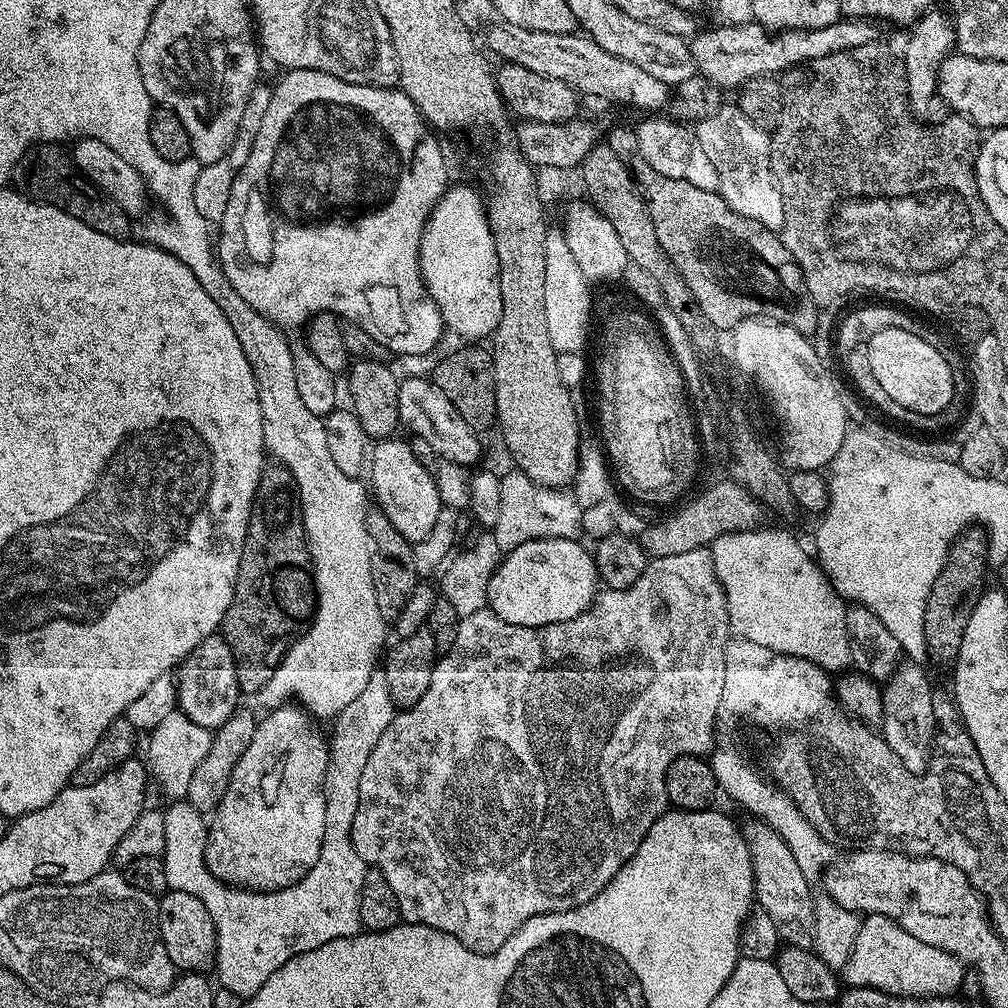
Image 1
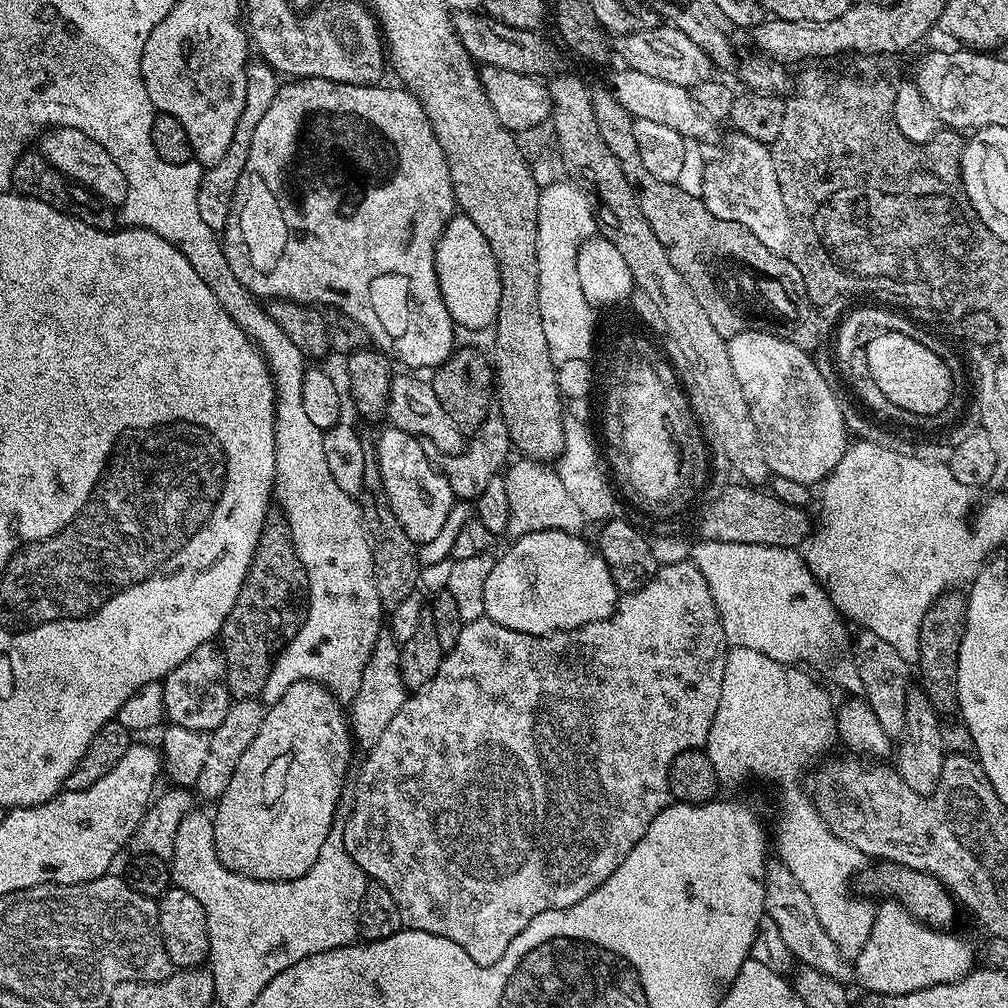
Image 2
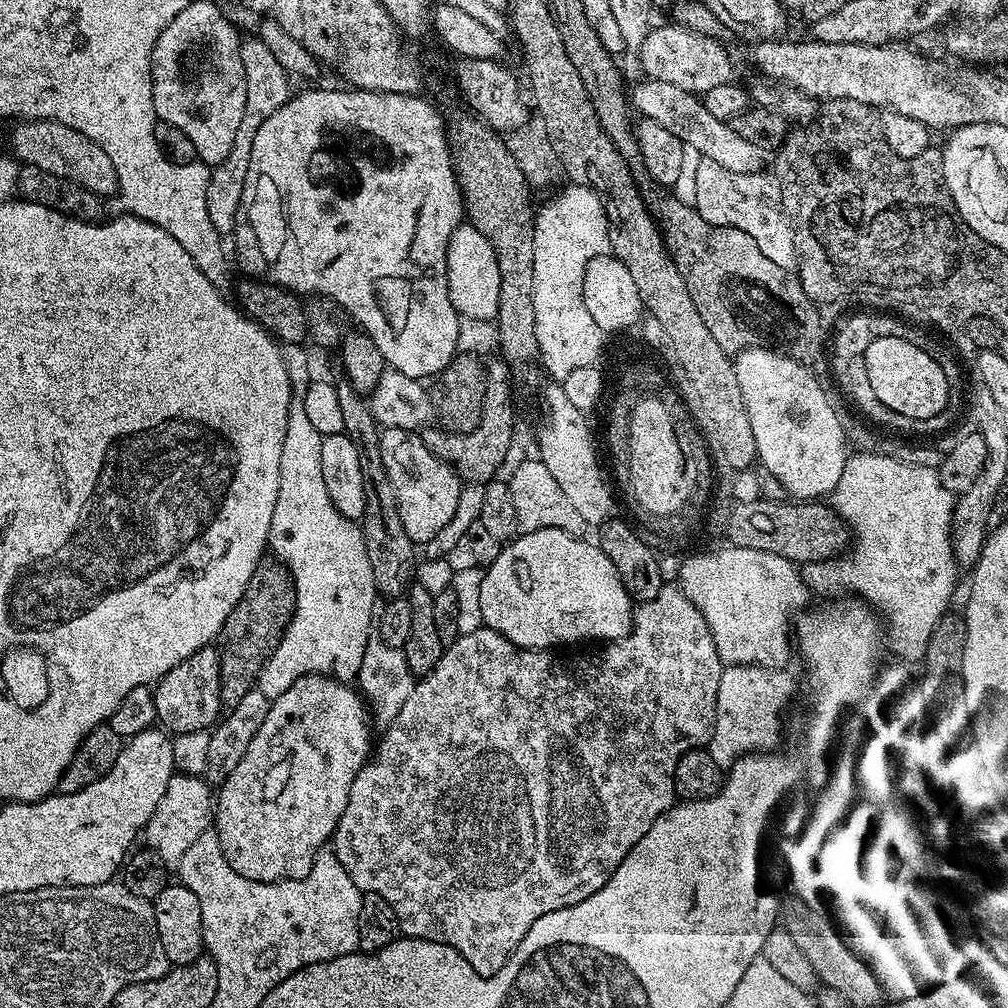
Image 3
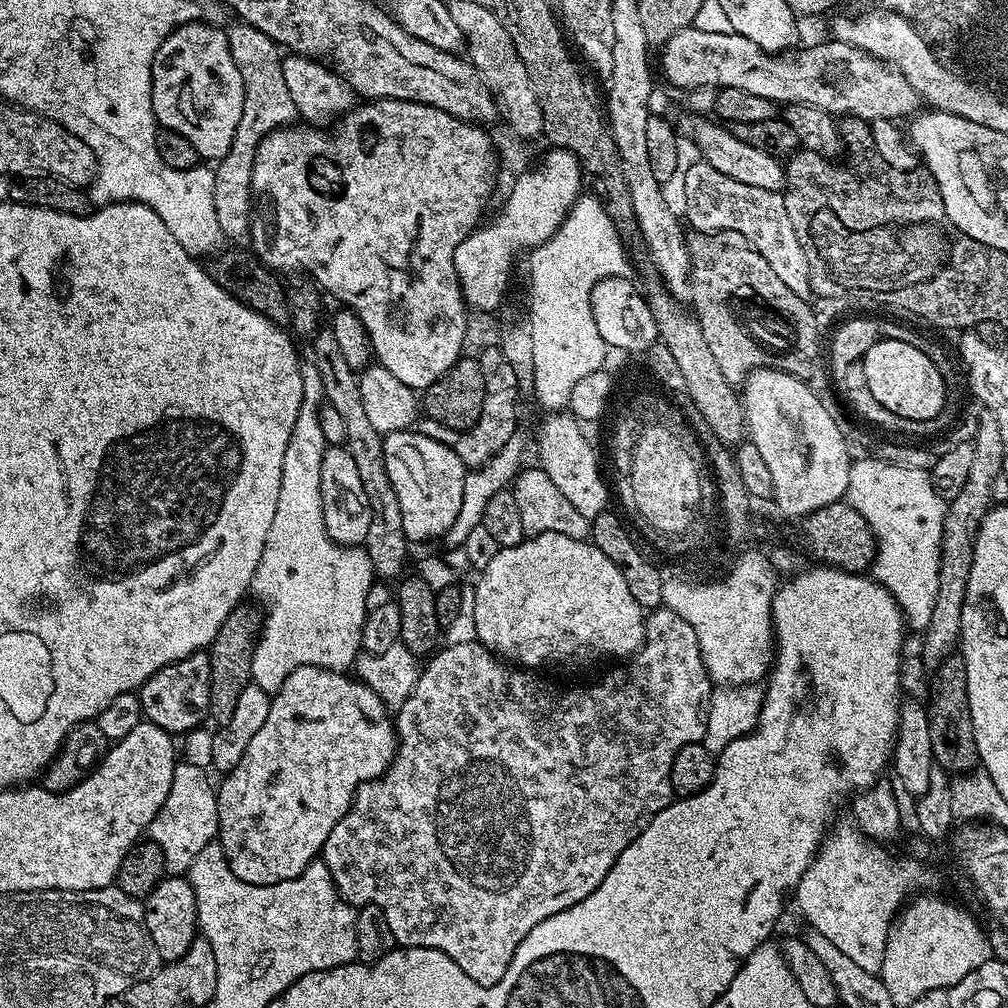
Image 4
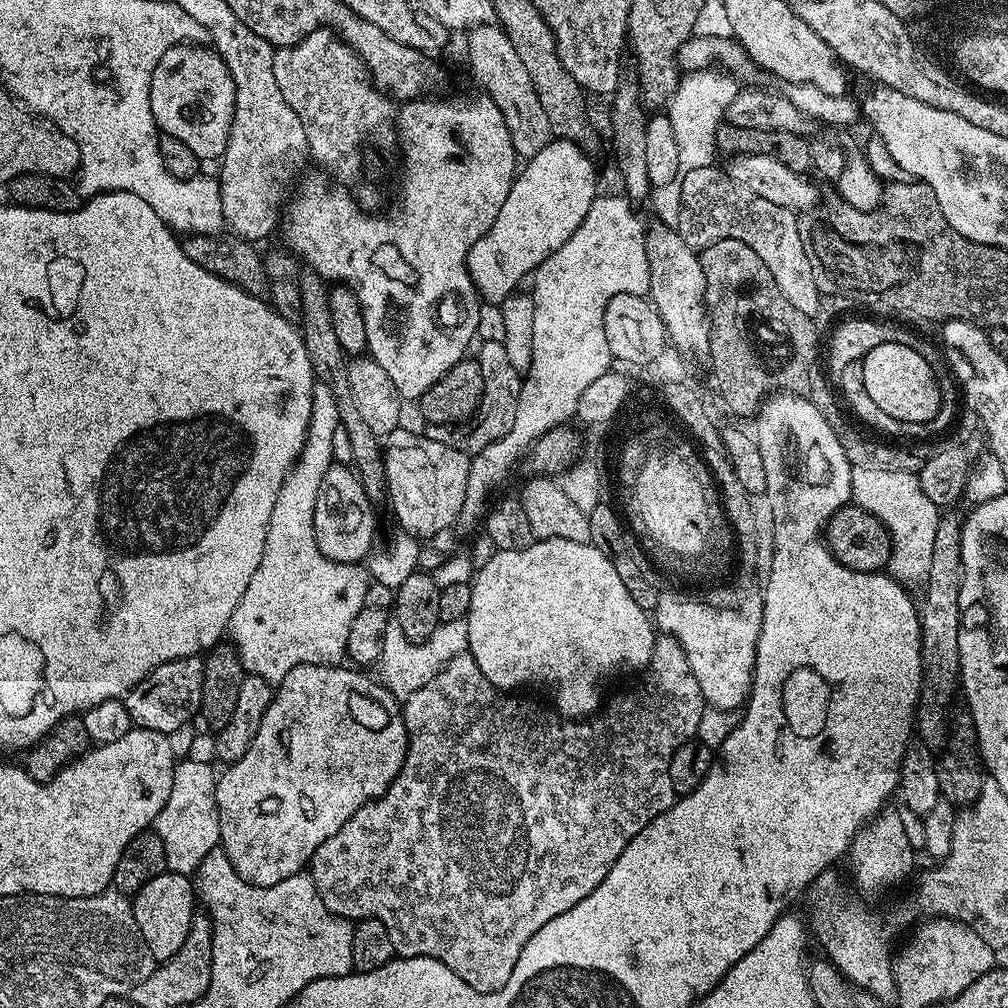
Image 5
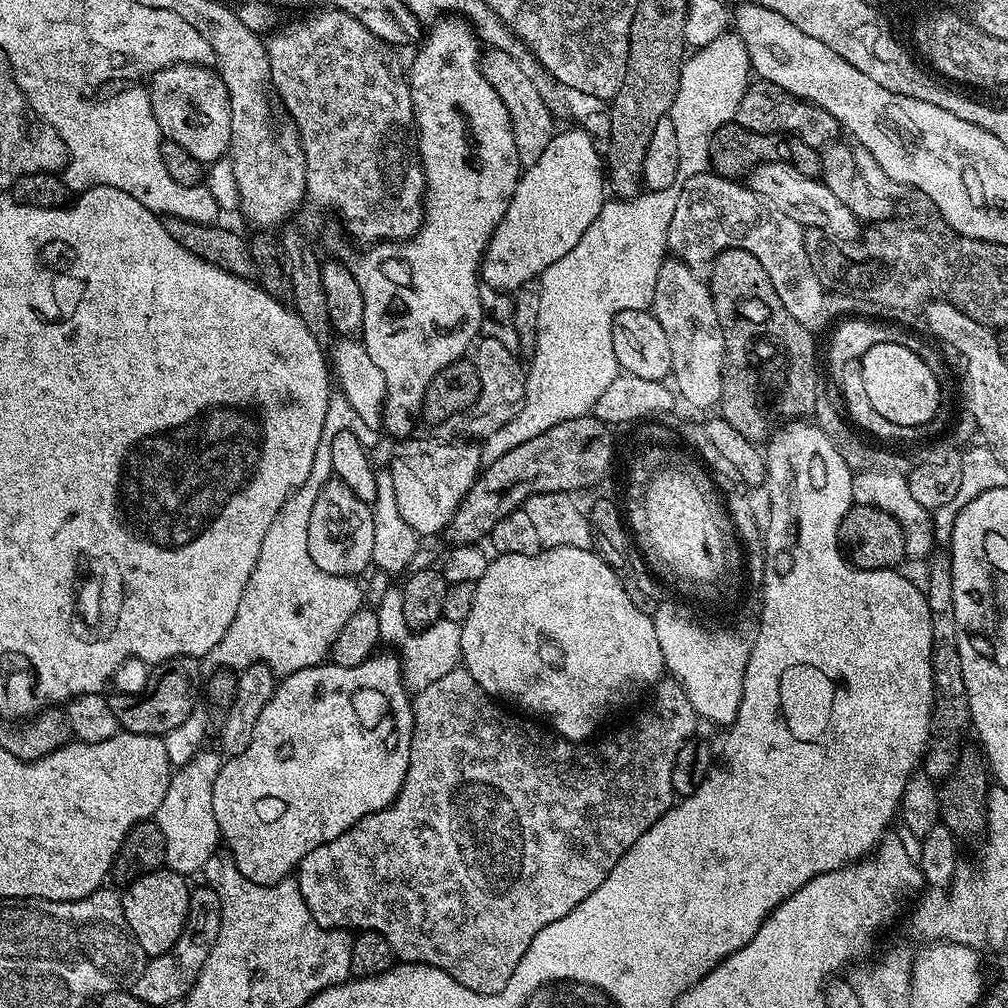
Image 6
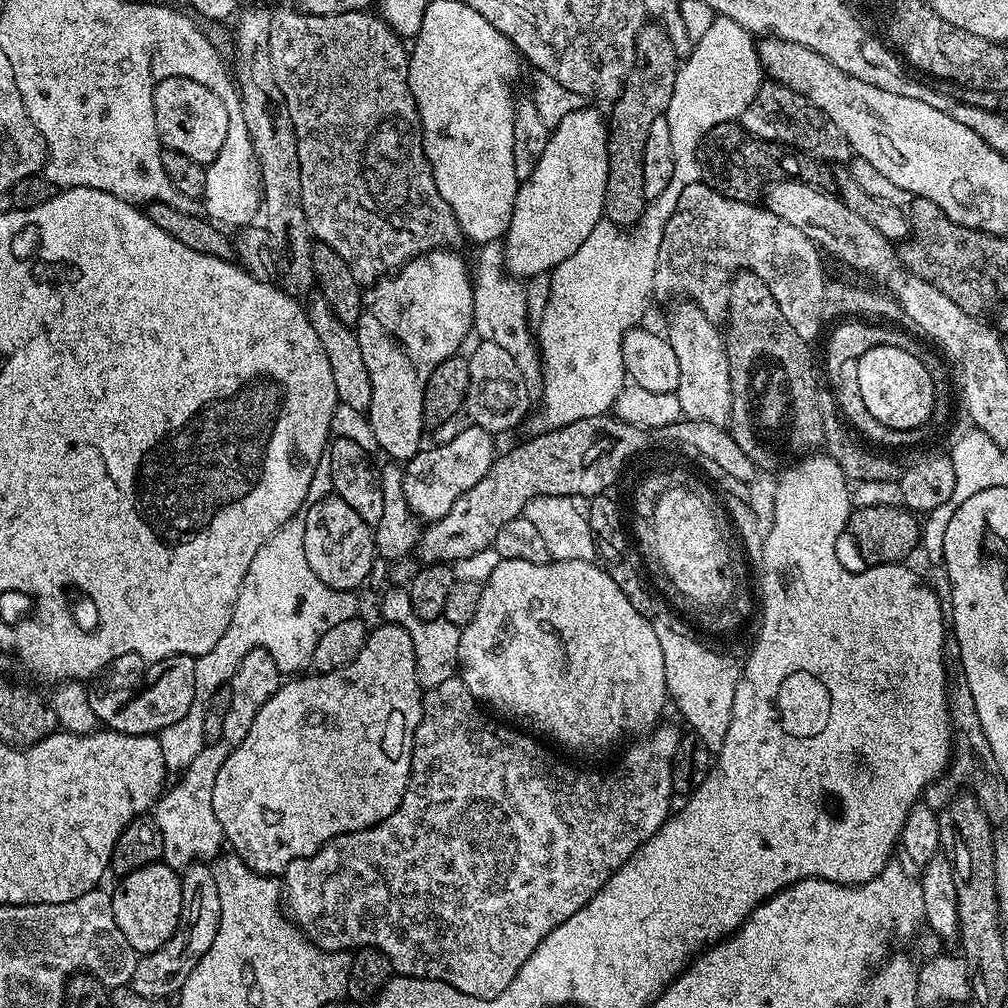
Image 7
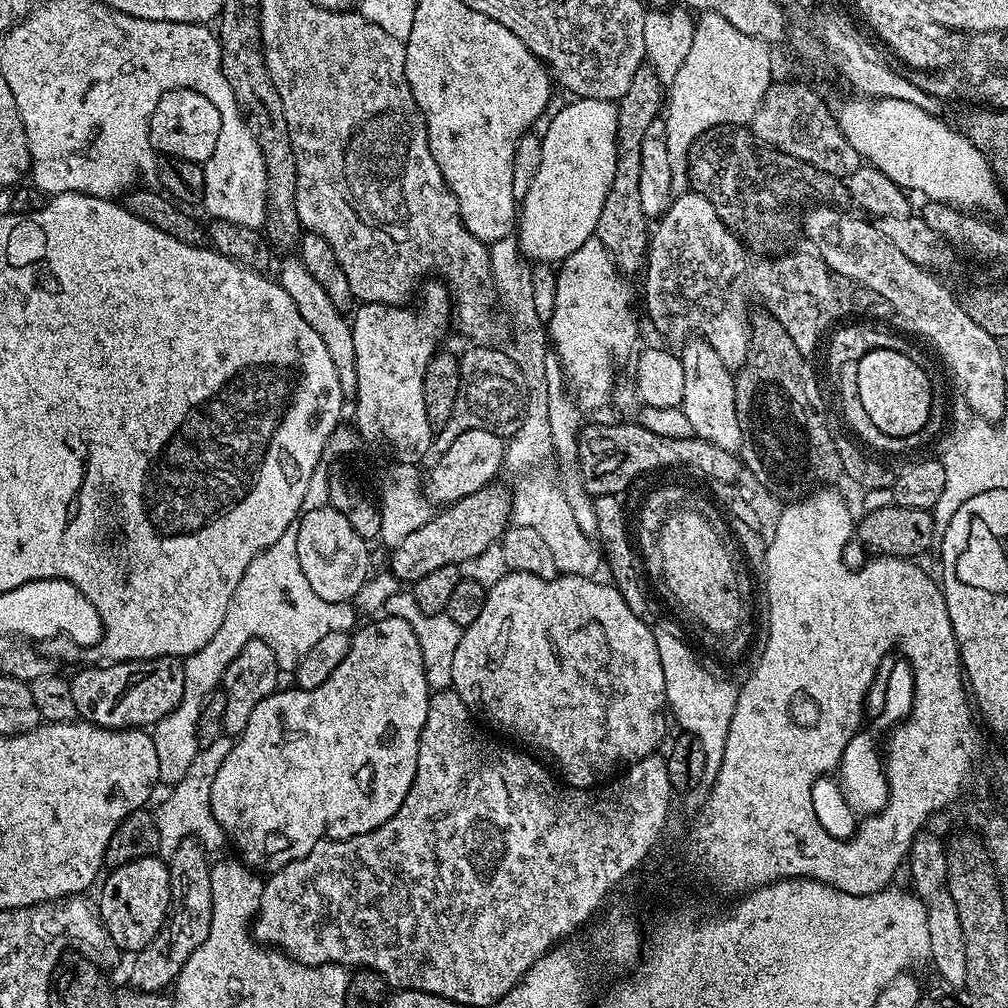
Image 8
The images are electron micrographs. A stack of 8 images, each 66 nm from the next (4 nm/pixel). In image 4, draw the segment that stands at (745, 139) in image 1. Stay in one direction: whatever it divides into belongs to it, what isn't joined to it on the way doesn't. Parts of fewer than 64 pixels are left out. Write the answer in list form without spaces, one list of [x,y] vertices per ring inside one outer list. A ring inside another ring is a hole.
[[[697,162],[683,169],[684,176],[684,212],[688,215],[687,223],[698,232],[719,232],[734,230],[745,236],[752,244],[760,246],[758,254],[766,254],[770,258],[770,266],[778,270],[778,278],[798,294],[798,298],[808,300],[805,293],[808,289],[808,275],[805,275],[804,258],[798,250],[798,234],[790,230],[792,223],[786,220],[782,212],[783,195],[780,192],[762,190],[758,186],[746,186],[746,182],[734,182],[734,178],[726,178],[726,174],[718,174],[714,166]]]

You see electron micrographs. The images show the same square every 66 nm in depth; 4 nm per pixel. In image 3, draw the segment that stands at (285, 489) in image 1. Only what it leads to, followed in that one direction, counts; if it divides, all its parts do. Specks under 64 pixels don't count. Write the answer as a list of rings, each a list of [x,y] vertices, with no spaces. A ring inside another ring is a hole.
[[[261,563],[254,570],[238,606],[230,610],[230,618],[226,618],[218,637],[220,702],[225,709],[238,706],[242,697],[257,687],[264,663],[284,637],[284,630],[292,621],[292,611],[296,609],[296,589],[292,586],[291,574],[279,563],[268,563]]]

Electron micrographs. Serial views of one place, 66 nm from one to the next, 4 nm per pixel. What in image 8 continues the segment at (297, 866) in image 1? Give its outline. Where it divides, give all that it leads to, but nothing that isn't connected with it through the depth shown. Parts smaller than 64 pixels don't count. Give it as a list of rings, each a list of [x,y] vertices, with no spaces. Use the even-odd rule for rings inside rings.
[[[387,614],[379,618],[369,619],[368,624],[361,623],[351,633],[352,641],[346,658],[342,658],[342,666],[322,682],[314,690],[289,686],[288,689],[271,692],[258,706],[254,706],[254,714],[250,714],[250,722],[246,722],[246,730],[235,737],[230,754],[226,754],[226,762],[214,774],[214,786],[210,786],[210,806],[214,810],[214,818],[218,818],[218,826],[222,826],[225,837],[240,853],[239,859],[249,868],[260,874],[271,874],[284,868],[290,862],[310,854],[314,846],[321,840],[345,840],[358,834],[366,834],[382,822],[386,822],[402,806],[410,786],[414,782],[416,763],[420,753],[420,735],[428,717],[428,698],[430,689],[426,682],[424,663],[422,662],[422,646],[418,646],[418,634],[402,618],[394,618]]]

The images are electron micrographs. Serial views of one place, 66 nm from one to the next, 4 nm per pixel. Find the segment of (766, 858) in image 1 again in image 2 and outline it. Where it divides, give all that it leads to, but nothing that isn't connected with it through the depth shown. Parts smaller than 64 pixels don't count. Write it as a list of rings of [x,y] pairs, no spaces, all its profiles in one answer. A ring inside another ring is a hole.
[[[782,862],[771,863],[764,884],[766,886],[765,915],[780,928],[781,937],[793,959],[799,961],[803,967],[822,970],[822,974],[830,974],[830,978],[835,980],[841,982],[852,980],[854,968],[849,957],[843,956],[831,941],[830,934],[823,929],[818,920],[818,914],[815,913],[810,898],[807,897],[805,890],[798,884],[798,880],[794,878],[789,868]]]

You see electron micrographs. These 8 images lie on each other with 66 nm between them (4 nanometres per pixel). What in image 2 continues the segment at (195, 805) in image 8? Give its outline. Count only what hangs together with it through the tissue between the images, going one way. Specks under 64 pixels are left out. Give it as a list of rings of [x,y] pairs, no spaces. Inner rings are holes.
[[[177,724],[165,727],[163,732],[163,771],[174,783],[181,784],[182,787],[188,788],[189,793],[184,788],[172,788],[169,792],[164,793],[161,791],[158,798],[153,799],[152,803],[148,805],[148,809],[142,818],[142,822],[138,826],[138,830],[134,830],[130,844],[136,852],[154,854],[158,858],[171,861],[172,855],[174,854],[174,838],[178,835],[178,825],[182,823],[182,818],[186,818],[186,814],[193,811],[194,808],[194,804],[192,804],[194,796],[189,789],[195,785],[198,774],[202,770],[202,765],[206,763],[208,736],[203,732],[186,730]]]

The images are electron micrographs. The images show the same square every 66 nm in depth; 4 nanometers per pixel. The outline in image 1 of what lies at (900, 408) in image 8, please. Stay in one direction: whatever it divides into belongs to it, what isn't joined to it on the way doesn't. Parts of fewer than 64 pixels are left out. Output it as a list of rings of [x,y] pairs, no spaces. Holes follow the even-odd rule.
[[[886,328],[874,334],[867,345],[870,370],[874,372],[878,386],[882,386],[899,406],[922,415],[938,415],[950,406],[958,392],[950,366],[920,332]]]

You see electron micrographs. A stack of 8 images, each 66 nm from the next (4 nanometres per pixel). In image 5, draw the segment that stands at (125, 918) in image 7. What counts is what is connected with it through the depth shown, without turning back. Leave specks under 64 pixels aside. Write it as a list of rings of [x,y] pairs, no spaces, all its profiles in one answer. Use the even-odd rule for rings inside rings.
[[[163,872],[158,878],[150,878],[150,882],[131,897],[131,902],[134,922],[138,922],[138,930],[142,930],[142,938],[156,961],[163,962],[178,954],[182,942],[186,942],[186,934],[190,934],[192,919],[198,915],[198,892],[193,881],[177,872]]]

